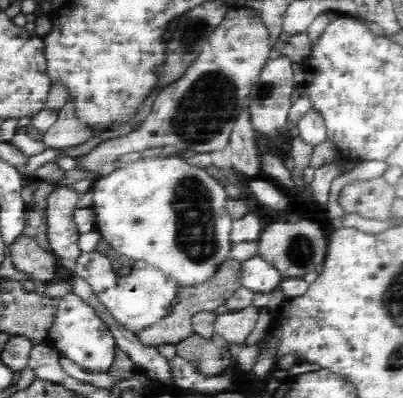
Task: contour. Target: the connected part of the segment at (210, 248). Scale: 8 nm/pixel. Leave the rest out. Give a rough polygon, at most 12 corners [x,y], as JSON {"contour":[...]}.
{"contour":[[183,156],[93,180],[121,257],[199,287],[229,258],[227,192]]}

